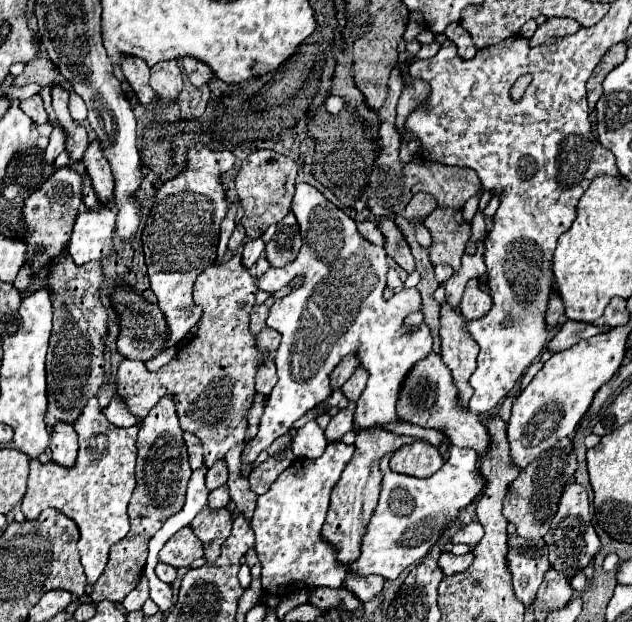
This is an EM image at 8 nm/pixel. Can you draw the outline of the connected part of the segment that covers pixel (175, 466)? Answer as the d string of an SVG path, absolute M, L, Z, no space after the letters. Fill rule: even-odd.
M171 394L163 396L143 418L137 436L137 486L129 502L129 534L115 542L109 552L109 562L93 584L91 598L95 602L111 600L123 602L123 598L137 586L141 570L147 560L147 544L151 536L165 524L165 520L177 514L185 504L185 492L191 478L191 468L187 462L187 448L183 442L183 430L179 426L175 400Z

